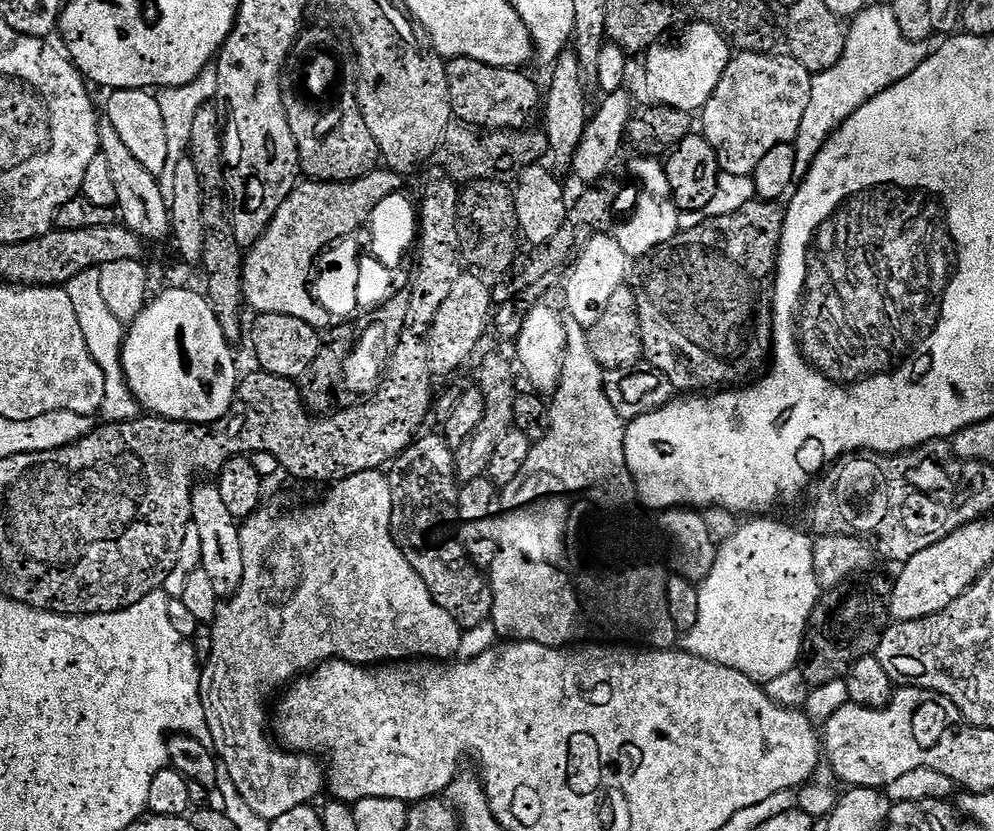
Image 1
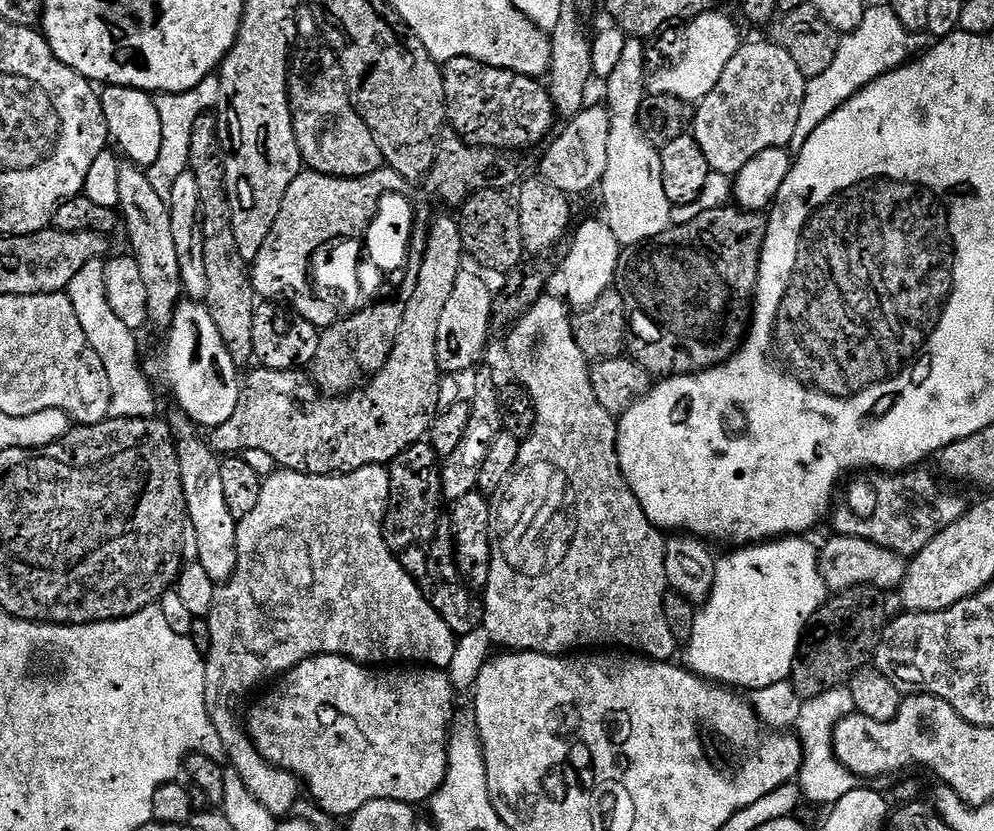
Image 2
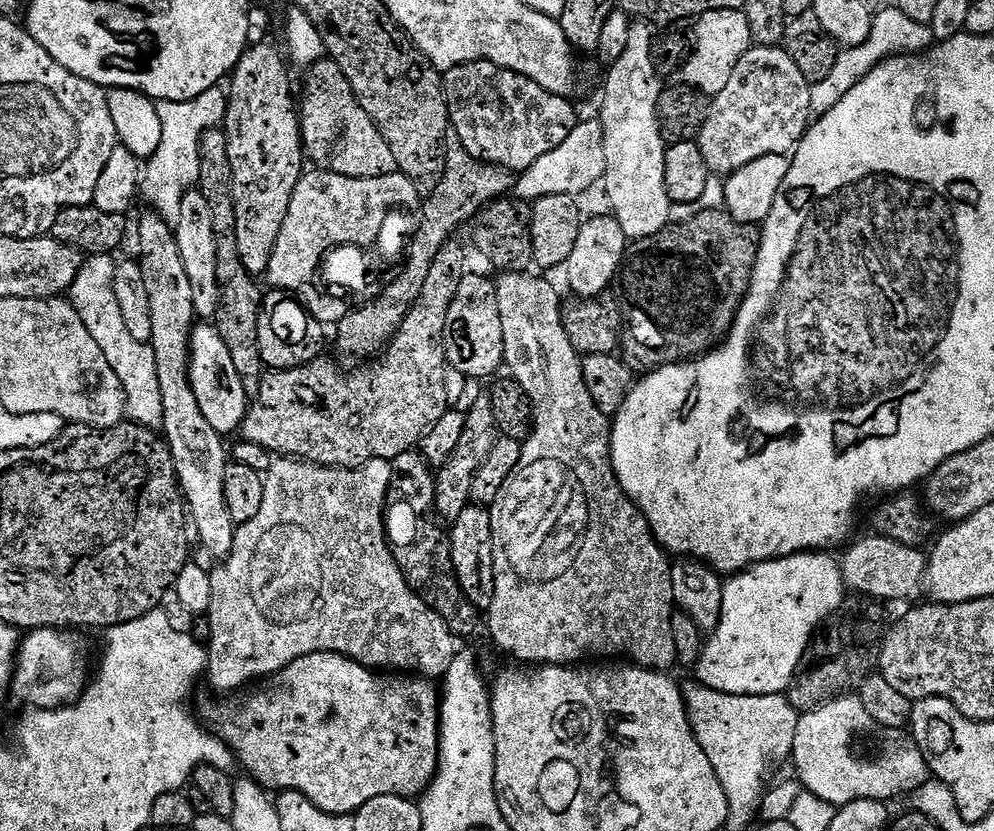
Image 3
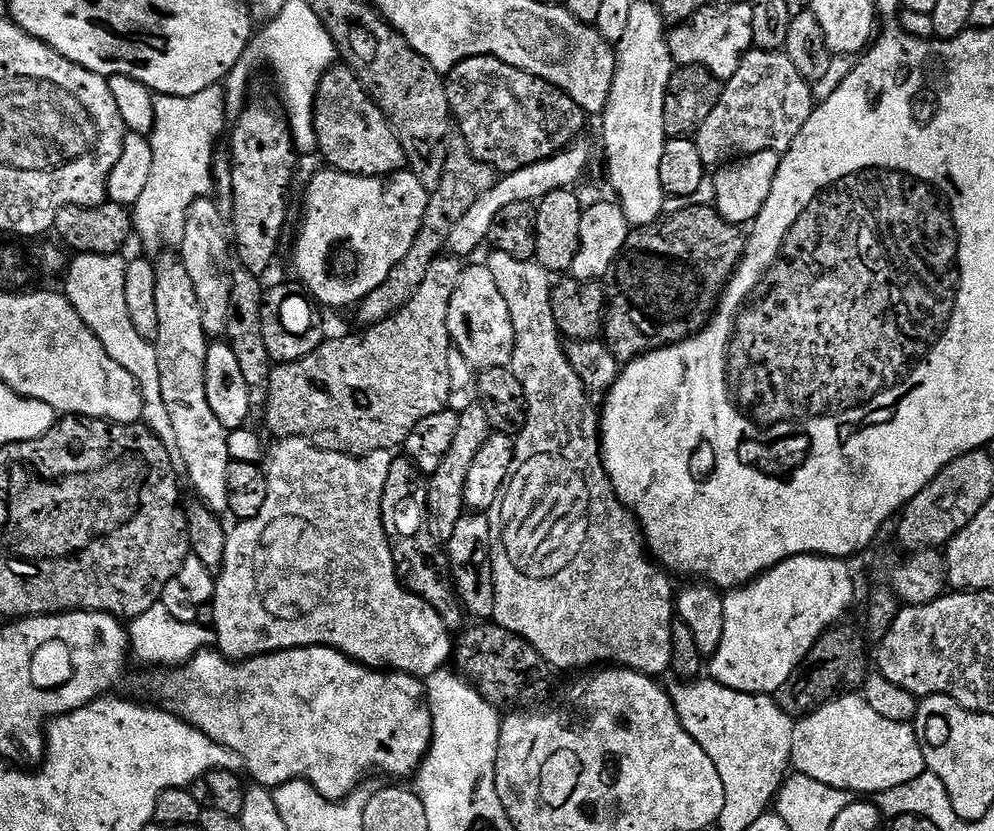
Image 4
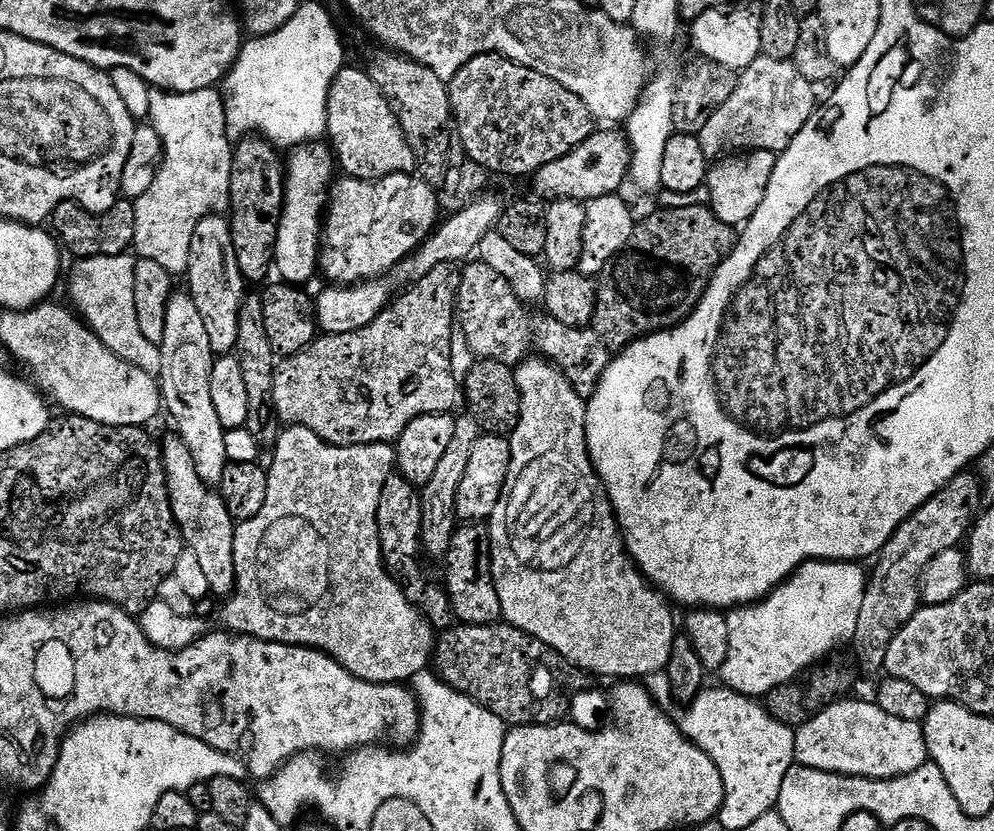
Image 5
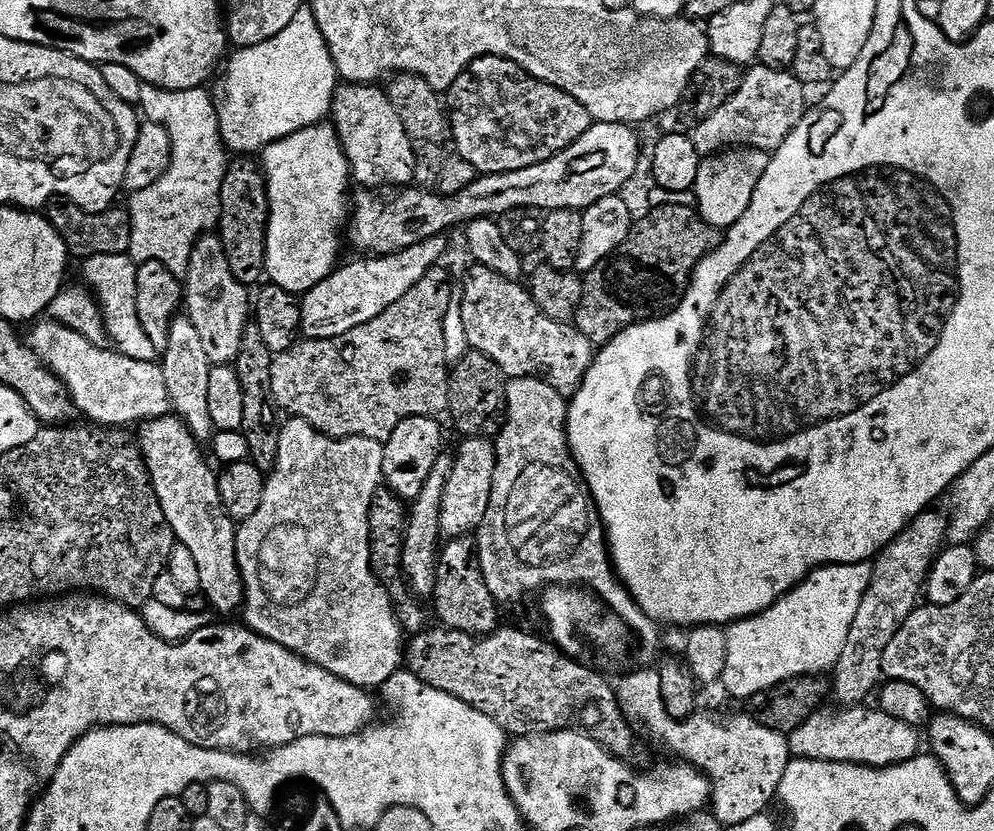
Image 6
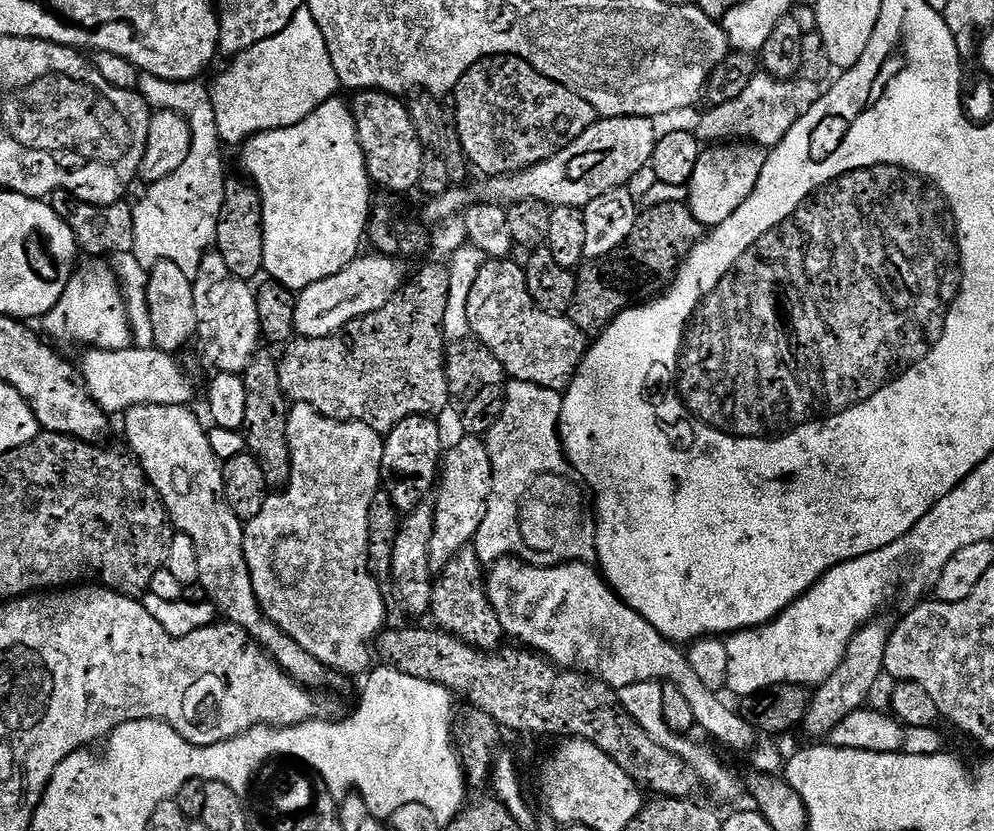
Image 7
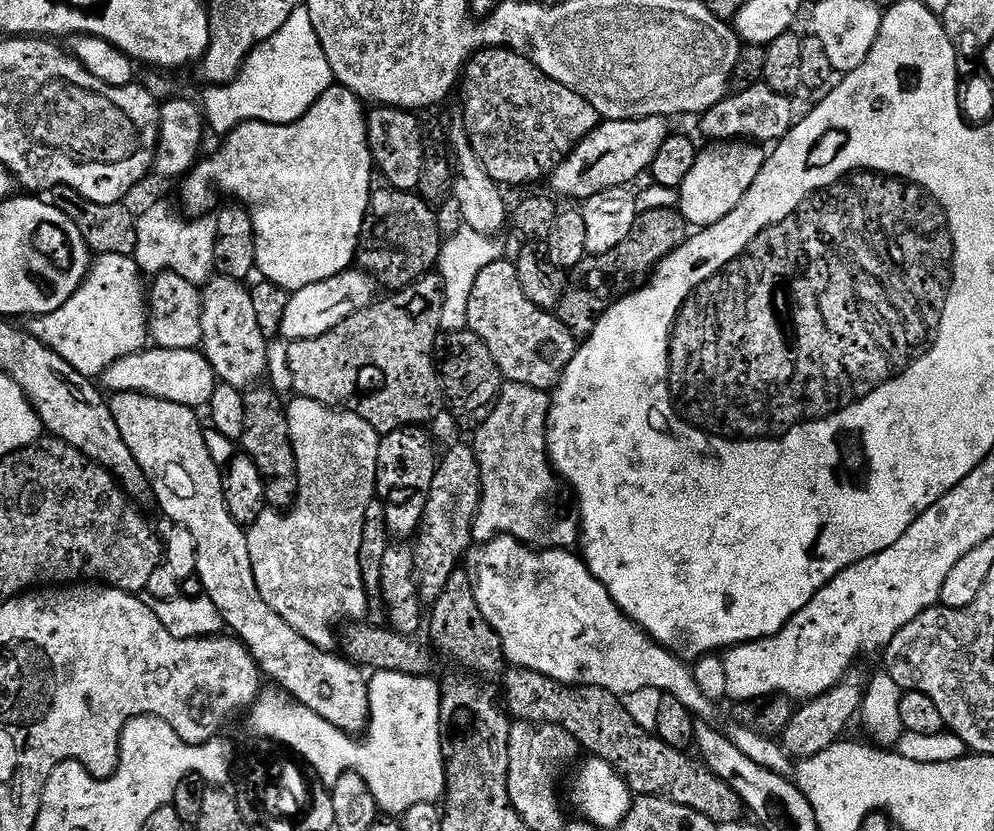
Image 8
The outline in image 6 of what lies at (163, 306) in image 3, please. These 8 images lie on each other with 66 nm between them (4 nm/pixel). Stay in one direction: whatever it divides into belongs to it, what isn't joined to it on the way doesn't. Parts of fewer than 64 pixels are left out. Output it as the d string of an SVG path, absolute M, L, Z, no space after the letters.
M177 315L170 326L168 345L164 353L162 353L162 367L166 374L166 386L170 390L175 415L184 421L184 425L195 434L197 440L201 442L211 441L214 429L210 418L210 374L214 366L210 362L210 358L206 358L206 349L202 346L202 338L187 315Z

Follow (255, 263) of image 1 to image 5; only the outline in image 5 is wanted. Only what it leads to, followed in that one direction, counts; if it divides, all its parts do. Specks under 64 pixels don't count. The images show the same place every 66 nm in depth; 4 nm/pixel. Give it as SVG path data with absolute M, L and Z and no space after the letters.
M352 177L337 179L329 191L329 203L324 220L324 247L318 261L321 273L333 285L355 285L358 281L367 281L381 277L382 273L399 267L403 260L413 254L423 244L420 232L429 237L434 232L442 216L435 189L427 181L408 178L405 184L395 188L391 177L382 181L363 181Z

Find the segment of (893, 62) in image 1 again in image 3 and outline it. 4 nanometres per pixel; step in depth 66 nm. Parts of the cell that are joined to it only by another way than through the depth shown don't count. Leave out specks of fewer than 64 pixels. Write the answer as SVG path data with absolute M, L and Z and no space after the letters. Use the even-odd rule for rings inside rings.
M881 7L872 18L870 36L858 46L844 48L836 57L834 70L830 70L830 74L826 74L826 78L822 78L812 85L810 110L813 117L819 118L825 116L830 110L834 110L834 106L838 106L838 102L842 102L842 98L846 98L846 94L850 94L850 90L854 90L854 86L858 86L858 82L862 82L862 78L866 78L866 74L870 74L870 70L877 68L883 60L888 60L891 56L926 52L933 43L931 24L914 22L914 18L910 18L910 14L906 14L901 8ZM895 20L896 28L892 25Z

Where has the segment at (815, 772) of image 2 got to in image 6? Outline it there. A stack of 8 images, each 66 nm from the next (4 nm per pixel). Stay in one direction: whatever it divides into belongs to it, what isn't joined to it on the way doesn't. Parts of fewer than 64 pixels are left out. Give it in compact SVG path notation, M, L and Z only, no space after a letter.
M856 705L854 708L838 708L836 712L821 710L812 715L798 730L789 733L790 753L795 759L816 761L842 761L851 764L870 765L874 768L885 768L886 765L902 764L912 760L918 753L919 731L893 718L877 707Z

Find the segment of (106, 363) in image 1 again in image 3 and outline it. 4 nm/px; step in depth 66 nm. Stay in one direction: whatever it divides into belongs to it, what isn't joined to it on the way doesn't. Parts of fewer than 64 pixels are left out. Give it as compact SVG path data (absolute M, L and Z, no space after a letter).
M109 253L89 255L69 288L68 298L82 318L91 338L101 347L110 368L123 384L127 417L133 423L158 430L164 425L165 411L161 386L158 383L157 359L154 358L152 346L131 337L130 330L123 321L122 310L119 309L117 294L114 291L116 265L115 257Z

